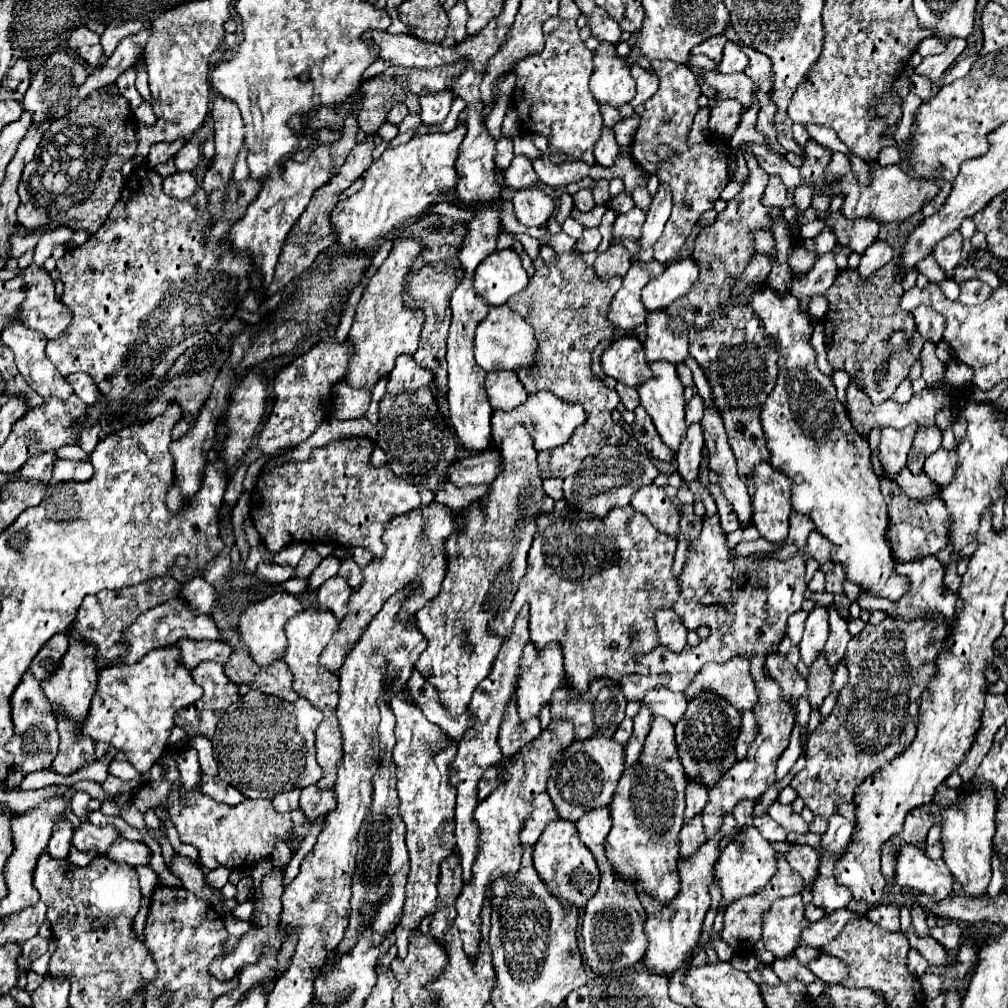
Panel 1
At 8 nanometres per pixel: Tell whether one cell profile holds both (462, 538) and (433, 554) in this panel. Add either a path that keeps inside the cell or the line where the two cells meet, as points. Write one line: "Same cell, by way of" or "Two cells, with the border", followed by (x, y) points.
Two cells, with the border (413, 619), (415, 613), (422, 609), (422, 606), (431, 601), (441, 590), (446, 566), (444, 542), (458, 528), (454, 512)

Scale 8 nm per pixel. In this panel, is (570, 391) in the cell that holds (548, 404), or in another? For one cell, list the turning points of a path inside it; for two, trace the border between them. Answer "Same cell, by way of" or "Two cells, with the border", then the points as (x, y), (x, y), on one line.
Two cells, with the border (528, 394), (544, 390), (550, 391), (565, 401), (583, 404), (587, 412), (586, 423), (575, 429), (567, 444), (561, 445), (559, 448), (538, 452)

